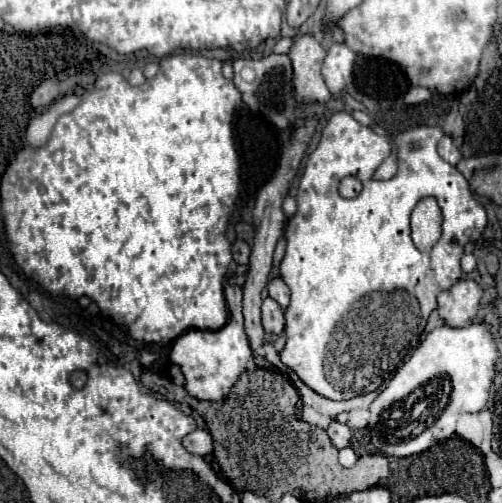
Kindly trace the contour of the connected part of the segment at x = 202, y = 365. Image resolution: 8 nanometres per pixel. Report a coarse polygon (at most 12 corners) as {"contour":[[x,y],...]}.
{"contour":[[239,285],[225,287],[229,321],[175,339],[189,395],[223,399],[251,359]]}

